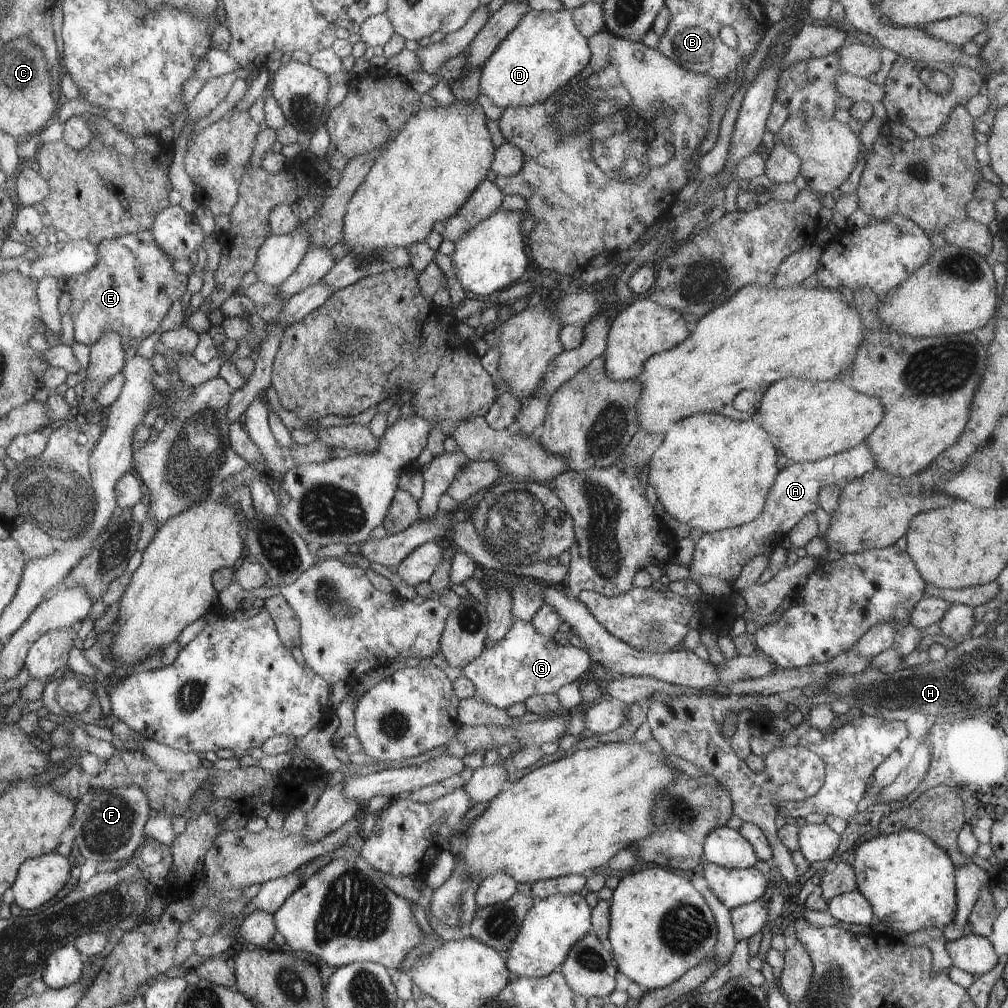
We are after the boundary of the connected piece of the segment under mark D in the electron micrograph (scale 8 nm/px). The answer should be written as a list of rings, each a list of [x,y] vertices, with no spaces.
[[[530,9],[481,66],[479,92],[502,109],[544,103],[558,88],[566,86],[591,58],[588,38],[578,28],[571,9]]]

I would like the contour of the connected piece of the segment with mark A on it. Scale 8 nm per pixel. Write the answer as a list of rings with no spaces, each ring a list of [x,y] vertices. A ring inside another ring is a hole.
[[[863,444],[846,449],[841,453],[814,462],[787,464],[774,479],[767,492],[762,512],[754,520],[725,531],[704,533],[694,548],[693,559],[688,568],[696,584],[705,577],[716,577],[730,586],[740,576],[740,572],[750,559],[758,554],[769,554],[779,547],[787,534],[802,520],[819,507],[819,492],[822,486],[840,486],[875,469],[875,456]]]

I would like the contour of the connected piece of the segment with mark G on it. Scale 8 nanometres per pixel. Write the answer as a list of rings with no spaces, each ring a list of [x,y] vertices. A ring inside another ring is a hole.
[[[516,620],[504,639],[486,647],[486,650],[469,665],[466,665],[461,672],[473,682],[476,688],[474,697],[499,709],[507,709],[512,704],[525,702],[526,699],[530,699],[534,695],[556,693],[562,686],[574,682],[574,678],[578,678],[592,664],[586,651],[586,649],[574,645],[558,646],[554,642],[554,638],[549,639],[542,636],[531,622]]]

